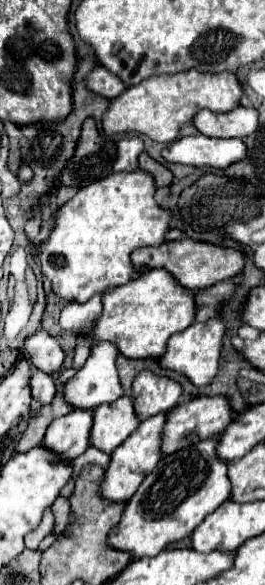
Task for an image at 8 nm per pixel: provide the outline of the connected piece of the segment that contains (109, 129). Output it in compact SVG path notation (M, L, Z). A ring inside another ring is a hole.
M188 70L186 74L158 74L142 80L136 86L126 88L118 98L110 100L108 110L102 116L102 128L106 136L122 132L138 132L148 138L170 144L176 140L178 130L184 122L190 122L198 110L208 108L212 112L230 112L240 104L242 84L236 74L202 74L198 70Z

